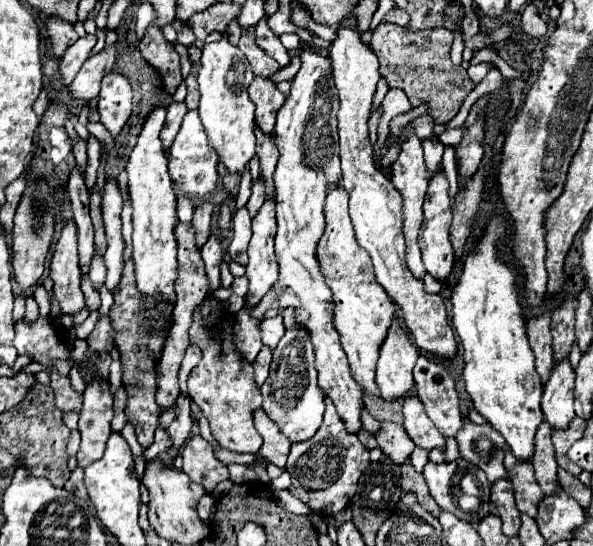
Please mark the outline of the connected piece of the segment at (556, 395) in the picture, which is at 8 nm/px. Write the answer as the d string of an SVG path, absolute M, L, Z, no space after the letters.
M563 359L553 367L553 373L543 389L543 399L541 399L541 411L545 415L545 421L551 425L551 429L565 429L575 417L573 391L571 391L573 383L575 383L575 373L569 365L569 359Z

